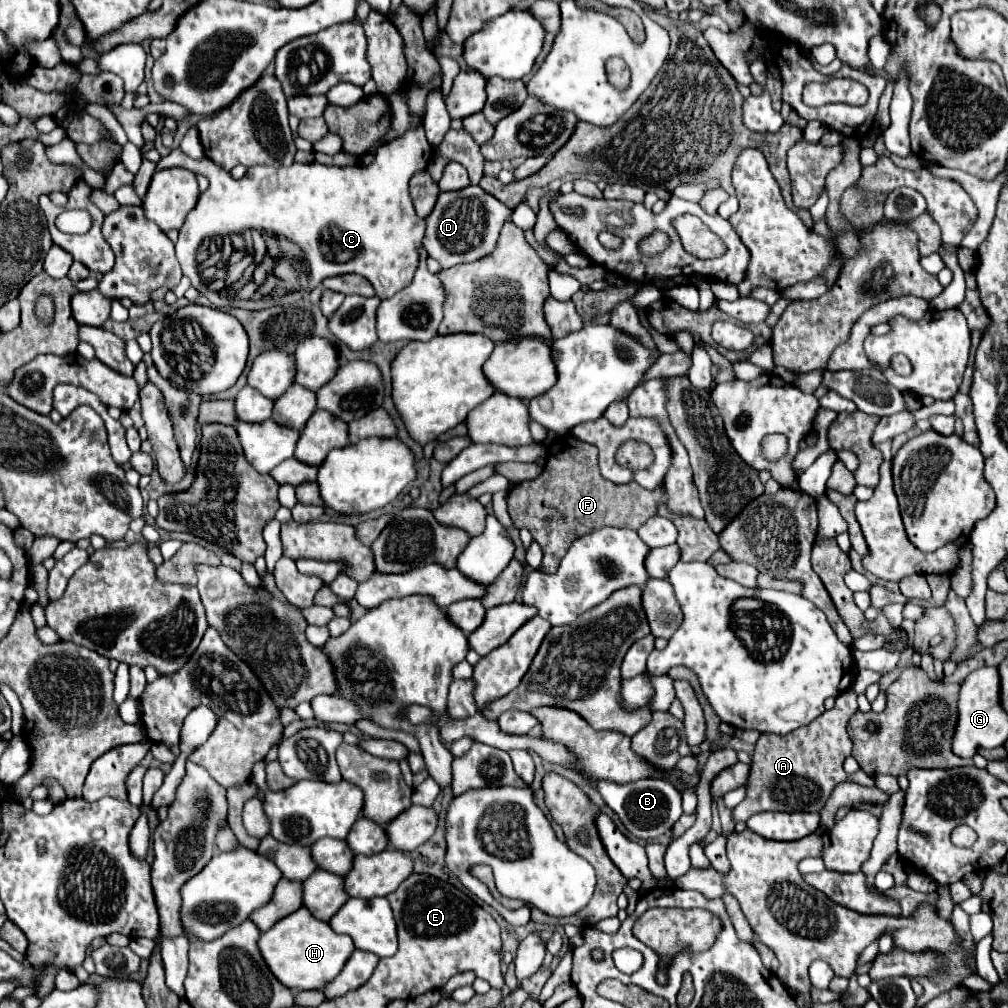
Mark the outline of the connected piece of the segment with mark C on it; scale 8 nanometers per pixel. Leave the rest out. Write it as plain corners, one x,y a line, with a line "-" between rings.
413,128
401,138
383,144
371,166
357,164
337,168
319,162
295,162
285,168
253,166
241,180
235,180
229,172
209,162
209,158
193,160
181,148
173,148
169,156
159,160
157,170
177,166
199,172
209,180
209,188
199,196
197,206
189,212
179,230
177,258
183,274
191,278
191,284
207,296
213,306
219,308
219,294
205,286
199,276
199,246
203,246
207,238
261,228
295,242
303,250
309,268
307,292
325,278
355,272
373,284
381,300
391,298
409,286
419,266
415,246
421,244
425,220
415,214
407,184
415,172
427,168
431,156
433,148
425,138
423,128

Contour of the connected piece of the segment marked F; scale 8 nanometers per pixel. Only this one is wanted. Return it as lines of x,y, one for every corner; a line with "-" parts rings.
571,434
559,436
565,442
553,442
547,454
547,464
545,470
535,478
535,480
525,480
519,482
515,488
509,490
507,496
507,506
509,506
509,514
515,522
517,528
527,528
533,536
533,540
539,542
541,550
543,550
543,564
541,570
545,574
553,574
557,572
557,566
563,558
563,554
569,550
571,542
579,536
585,536
593,530
599,530
603,526
615,526
615,528
633,528
637,530
647,518
657,514
657,504
665,504
665,490
645,490
641,488
637,482
627,482
627,484
613,484
611,480
603,478
599,472
599,462
597,462
597,448
589,446
587,442
581,442
577,438
573,438

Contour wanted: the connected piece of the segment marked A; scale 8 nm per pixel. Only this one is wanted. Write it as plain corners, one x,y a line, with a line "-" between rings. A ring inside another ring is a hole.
845,690
837,696
835,706
825,710
821,718
813,720
809,726
801,726
785,736
761,734
751,760
747,796
737,808
733,808
733,822
747,822
749,816
765,810
819,812
839,782
855,781
863,786
875,786
874,777
863,770
860,769
855,775
847,775
843,770
843,760
851,754
851,740
845,726
853,712
857,712
857,696
853,690

